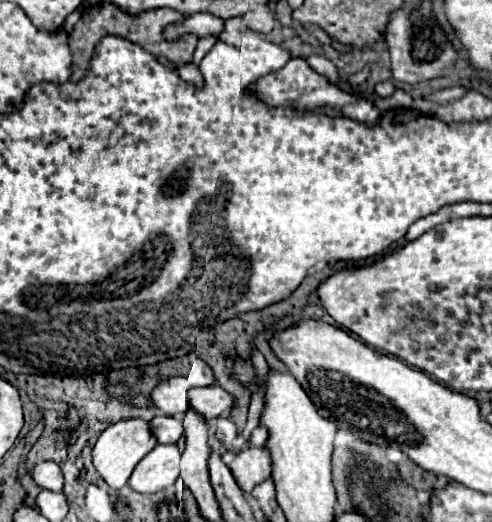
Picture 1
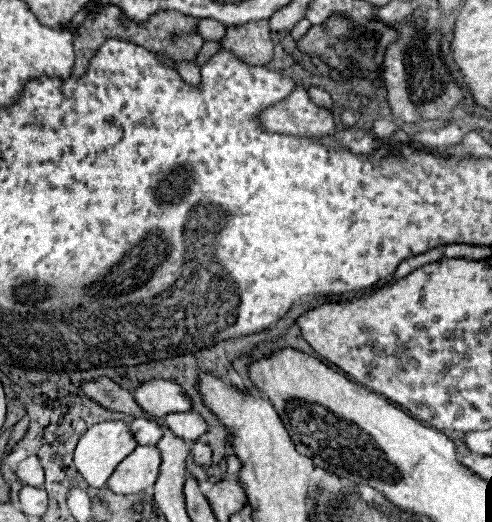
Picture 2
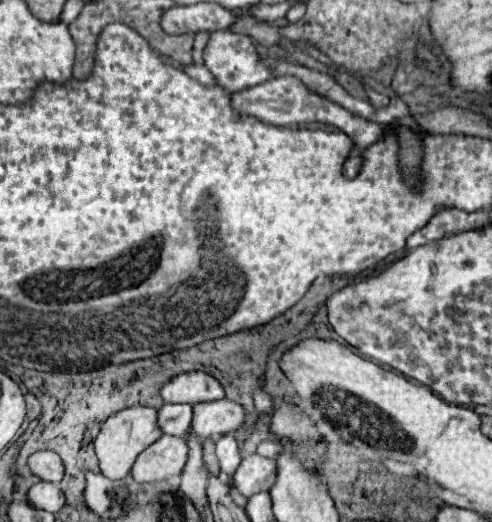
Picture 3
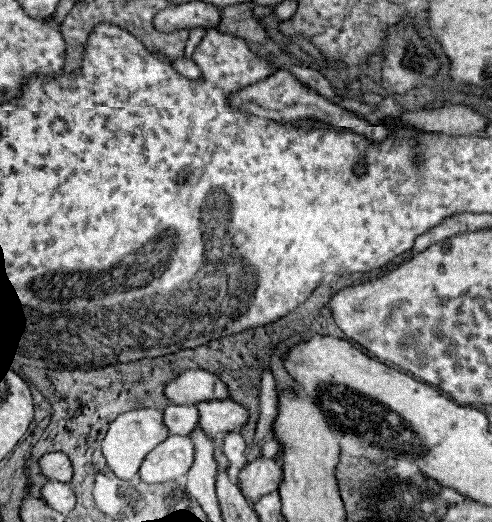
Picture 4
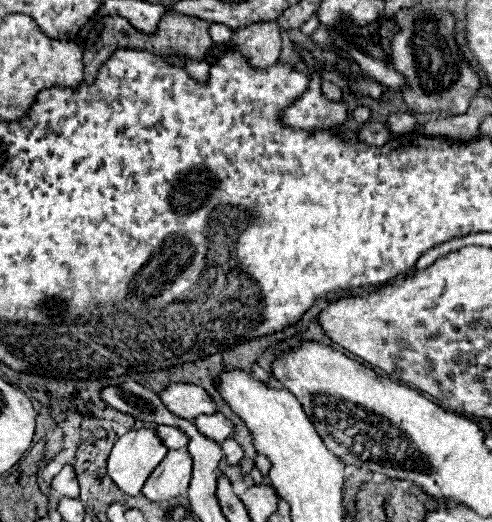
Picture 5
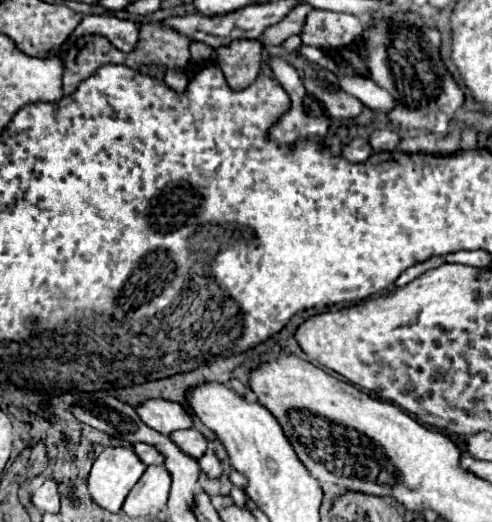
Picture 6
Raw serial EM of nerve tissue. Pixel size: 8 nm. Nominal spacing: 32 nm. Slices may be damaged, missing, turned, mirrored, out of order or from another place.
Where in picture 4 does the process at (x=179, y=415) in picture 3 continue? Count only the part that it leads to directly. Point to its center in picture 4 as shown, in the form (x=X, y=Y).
(x=180, y=420)

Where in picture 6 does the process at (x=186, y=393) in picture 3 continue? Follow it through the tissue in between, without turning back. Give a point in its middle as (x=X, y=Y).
(x=165, y=416)

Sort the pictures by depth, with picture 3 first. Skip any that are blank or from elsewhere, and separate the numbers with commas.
3, 4, 1, 2, 5, 6

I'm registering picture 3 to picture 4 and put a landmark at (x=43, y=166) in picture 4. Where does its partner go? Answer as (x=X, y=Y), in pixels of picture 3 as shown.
(x=35, y=165)

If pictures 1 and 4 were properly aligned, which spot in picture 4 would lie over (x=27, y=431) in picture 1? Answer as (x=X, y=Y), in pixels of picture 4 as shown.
(x=37, y=421)

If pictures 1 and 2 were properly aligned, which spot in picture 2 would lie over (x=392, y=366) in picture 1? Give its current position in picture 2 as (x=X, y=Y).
(x=373, y=403)

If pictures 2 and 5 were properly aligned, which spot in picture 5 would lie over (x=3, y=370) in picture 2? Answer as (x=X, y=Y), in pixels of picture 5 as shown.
(x=31, y=385)

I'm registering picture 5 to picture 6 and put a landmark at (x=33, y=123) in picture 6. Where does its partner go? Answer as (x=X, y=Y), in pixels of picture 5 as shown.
(x=53, y=106)

